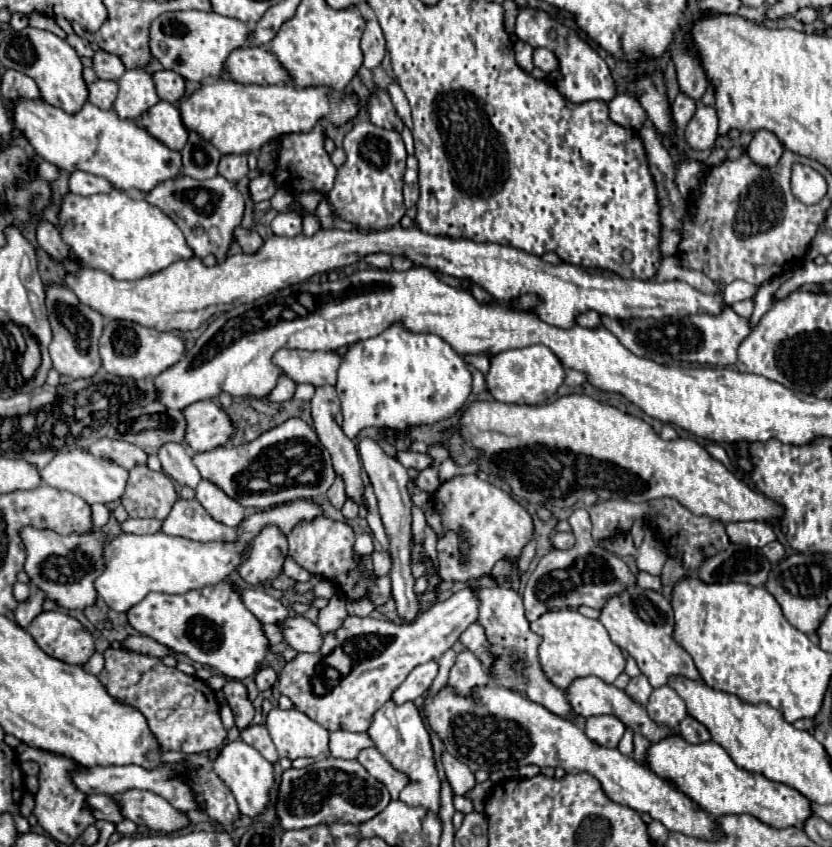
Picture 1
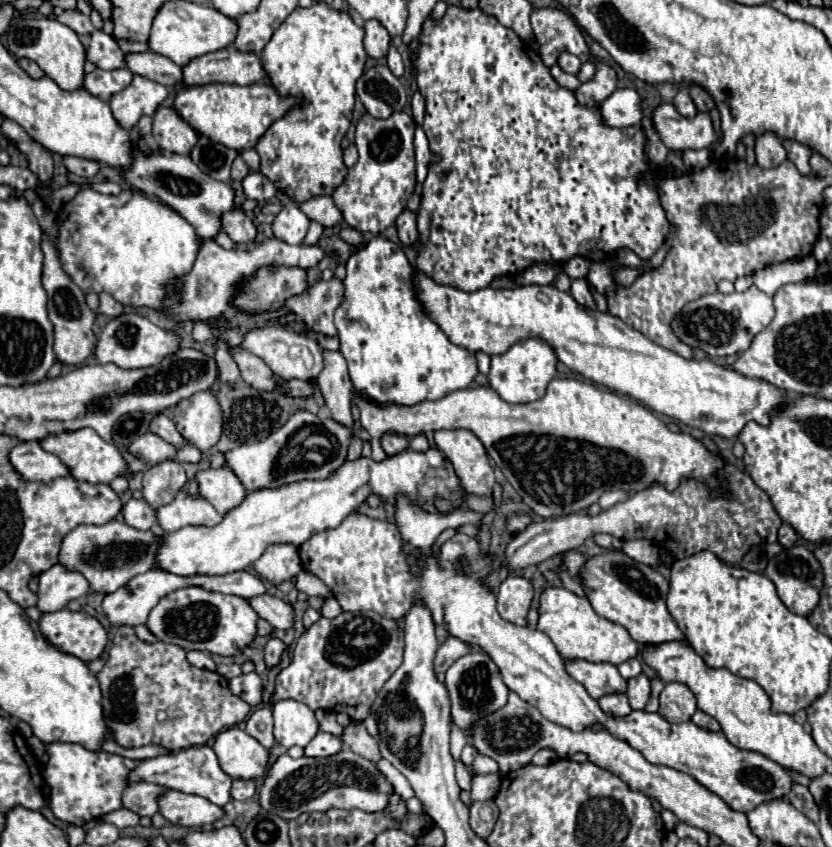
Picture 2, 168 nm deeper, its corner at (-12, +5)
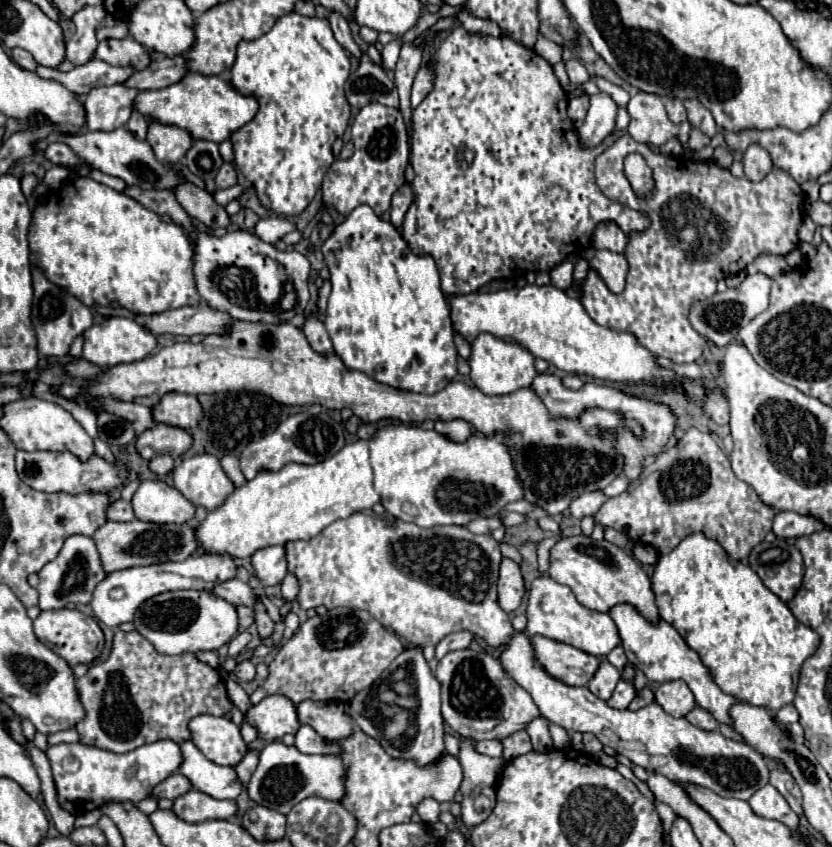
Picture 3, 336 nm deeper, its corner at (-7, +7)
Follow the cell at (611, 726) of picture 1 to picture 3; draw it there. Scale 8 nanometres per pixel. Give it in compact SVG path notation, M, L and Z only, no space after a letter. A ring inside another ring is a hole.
M604 658L602 660L602 666L598 668L598 672L594 674L594 678L588 682L588 690L594 694L594 696L598 696L598 698L602 698L602 700L608 700L610 696L612 696L612 690L616 688L616 684L618 684L618 680L620 680L620 672Z

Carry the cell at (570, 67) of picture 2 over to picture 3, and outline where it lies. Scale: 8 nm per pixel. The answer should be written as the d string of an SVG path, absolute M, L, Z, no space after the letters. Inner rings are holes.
M568 58L564 64L566 64L566 72L568 72L568 76L570 76L572 82L582 84L582 82L586 82L586 80L590 78L590 76L588 76L588 70L584 68L584 64L582 64L580 60Z

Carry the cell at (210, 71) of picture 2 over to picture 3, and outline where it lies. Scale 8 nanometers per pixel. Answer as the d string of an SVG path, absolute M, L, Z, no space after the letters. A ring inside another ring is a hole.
M184 56L174 58L156 58L146 70L134 72L124 84L136 86L138 90L160 90L166 86L172 86L180 82L188 72L188 62L184 62Z

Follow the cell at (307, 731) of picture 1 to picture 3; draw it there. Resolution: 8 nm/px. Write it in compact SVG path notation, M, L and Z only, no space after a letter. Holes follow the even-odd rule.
M268 696L260 704L252 706L244 720L258 728L258 734L266 742L280 740L284 734L296 734L300 720L296 718L296 704L284 696Z

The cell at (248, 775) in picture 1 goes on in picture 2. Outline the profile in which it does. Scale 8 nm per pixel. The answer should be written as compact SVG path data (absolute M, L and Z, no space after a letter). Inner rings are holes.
M233 726L215 736L213 752L225 774L231 778L259 778L269 760L267 750L245 730Z

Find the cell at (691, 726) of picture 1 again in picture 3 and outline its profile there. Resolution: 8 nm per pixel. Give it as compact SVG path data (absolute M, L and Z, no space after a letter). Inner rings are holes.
M694 706L688 714L686 714L686 720L692 722L694 726L702 728L702 730L716 730L718 728L718 722L714 720L714 716L706 710L702 710L700 706Z

